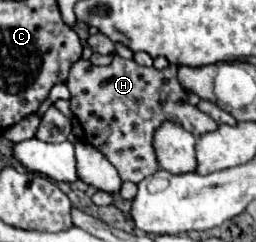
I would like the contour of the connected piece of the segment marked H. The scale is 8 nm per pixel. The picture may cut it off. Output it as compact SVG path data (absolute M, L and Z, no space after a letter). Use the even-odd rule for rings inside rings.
M114 55L114 61L106 67L96 67L80 59L70 69L66 85L72 95L72 113L84 131L80 139L100 149L116 167L122 181L140 183L144 177L158 171L152 133L164 119L172 119L196 137L218 127L206 113L188 103L188 93L178 83L176 71L176 65L158 71L154 67L142 67L132 59L122 59L120 55ZM104 129L108 129L108 141L102 143L100 139L106 137Z

